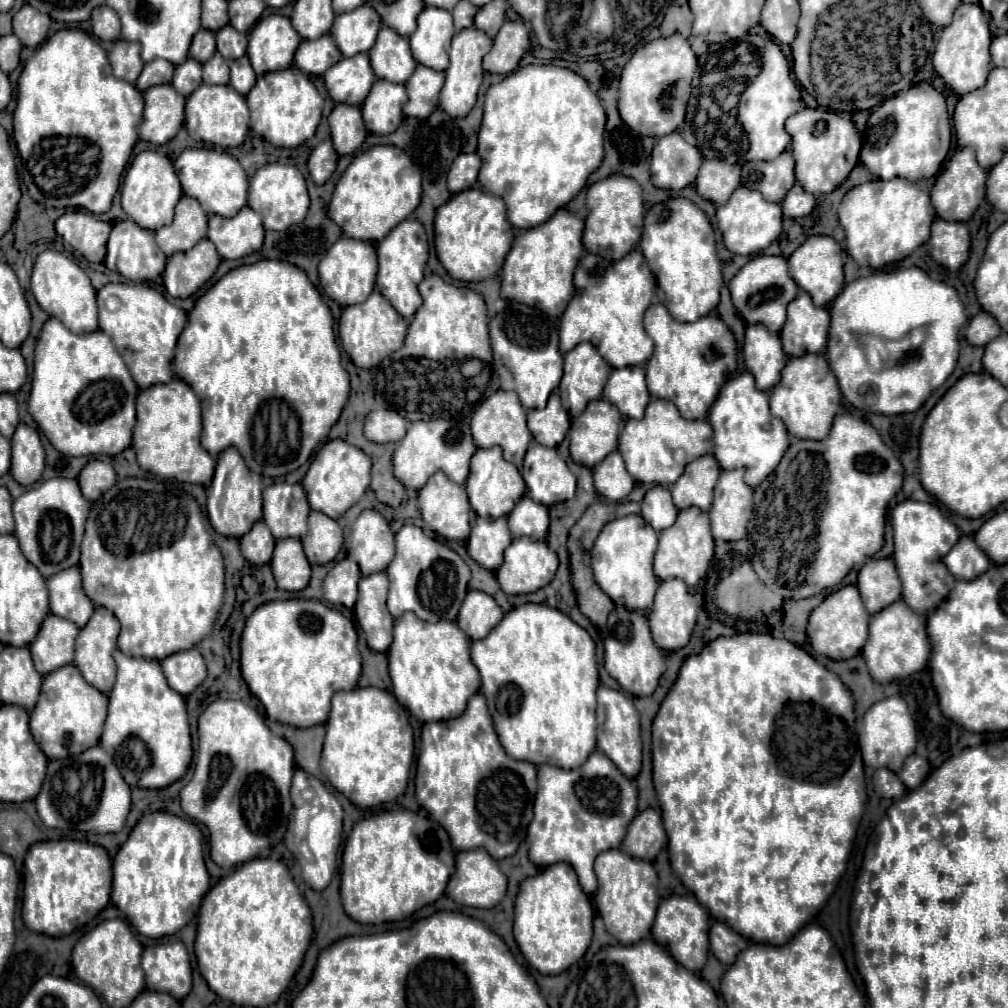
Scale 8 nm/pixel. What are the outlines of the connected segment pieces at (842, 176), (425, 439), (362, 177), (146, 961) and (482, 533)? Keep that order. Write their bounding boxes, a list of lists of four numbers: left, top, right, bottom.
[[785,109,861,195],[393,421,477,489],[329,145,421,241],[141,941,191,1001],[467,517,511,571]]

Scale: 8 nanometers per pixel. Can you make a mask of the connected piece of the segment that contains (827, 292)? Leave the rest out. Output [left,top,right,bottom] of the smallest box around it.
[789,235,845,307]

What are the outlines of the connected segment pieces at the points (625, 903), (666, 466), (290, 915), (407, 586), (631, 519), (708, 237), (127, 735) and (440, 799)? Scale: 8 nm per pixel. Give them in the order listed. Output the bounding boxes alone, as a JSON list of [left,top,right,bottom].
[[593,849,659,943],[619,399,713,485],[195,858,311,1007],[387,525,471,623],[591,515,659,611],[639,197,723,321],[99,649,193,789],[415,693,537,859]]

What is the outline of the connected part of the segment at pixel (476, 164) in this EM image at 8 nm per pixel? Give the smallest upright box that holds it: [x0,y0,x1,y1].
[447,153,481,193]

